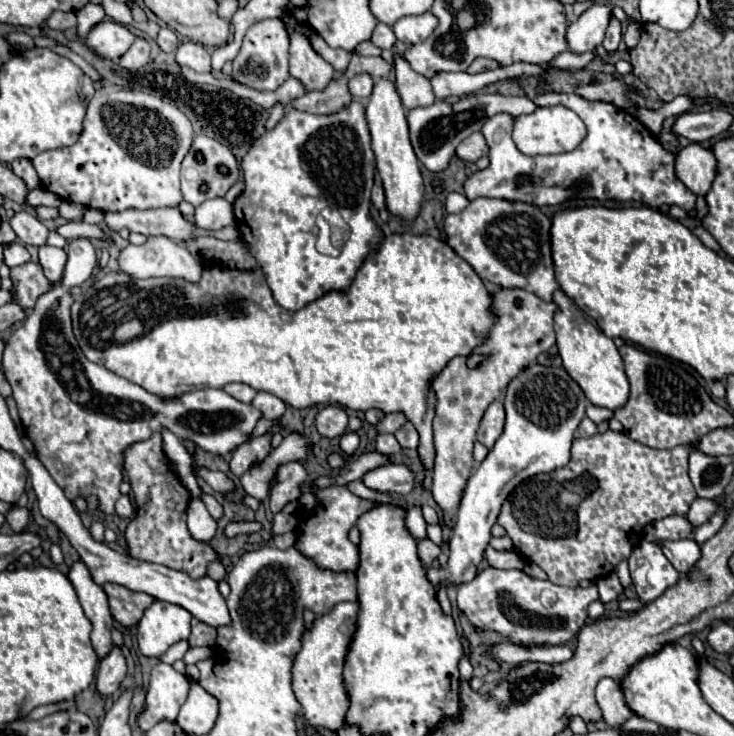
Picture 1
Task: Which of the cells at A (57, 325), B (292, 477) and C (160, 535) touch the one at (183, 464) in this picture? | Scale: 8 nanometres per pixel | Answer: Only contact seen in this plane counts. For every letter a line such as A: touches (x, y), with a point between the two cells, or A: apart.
A: touches (170, 431)
B: apart
C: touches (183, 485)

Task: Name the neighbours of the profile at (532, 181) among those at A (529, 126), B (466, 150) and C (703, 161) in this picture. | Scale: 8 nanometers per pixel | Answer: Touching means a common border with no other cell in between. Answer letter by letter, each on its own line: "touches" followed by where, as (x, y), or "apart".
A: touches (553, 153)
B: touches (485, 142)
C: touches (681, 180)

